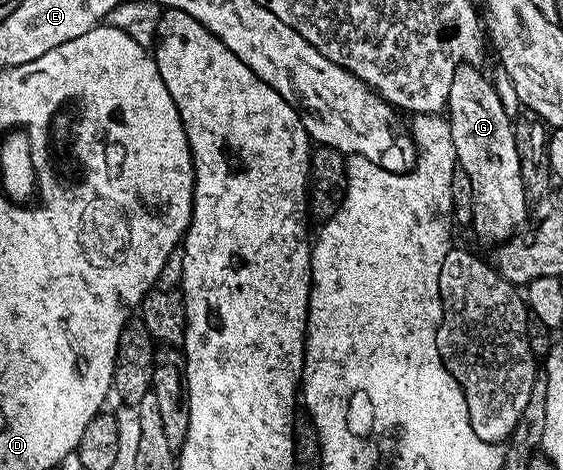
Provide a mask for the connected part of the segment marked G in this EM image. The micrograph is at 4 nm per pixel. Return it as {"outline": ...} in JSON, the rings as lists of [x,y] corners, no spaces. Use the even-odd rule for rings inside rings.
{"outline":[[[471,63],[459,66],[453,77],[453,87],[449,89],[446,112],[449,114],[449,131],[453,135],[451,146],[455,148],[455,159],[458,168],[469,175],[473,183],[473,229],[476,229],[487,241],[502,243],[512,236],[524,224],[527,217],[529,198],[522,185],[521,171],[518,167],[517,147],[514,146],[513,119],[505,113],[497,91],[492,85],[490,76],[483,77],[483,73]]]}

